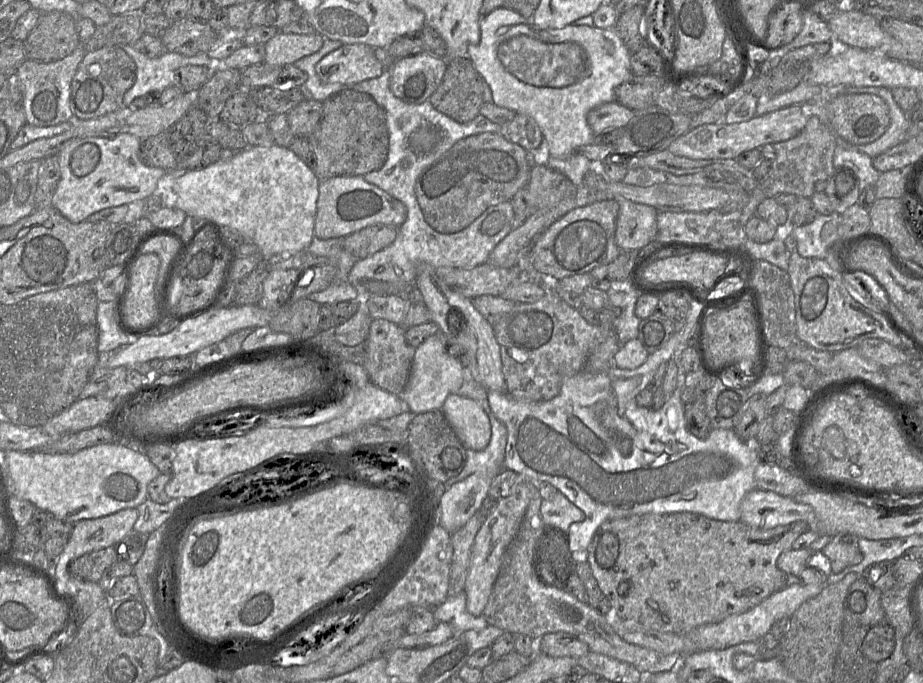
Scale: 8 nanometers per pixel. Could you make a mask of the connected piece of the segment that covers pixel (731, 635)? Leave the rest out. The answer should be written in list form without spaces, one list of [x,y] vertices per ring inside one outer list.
[[[810,549],[787,550],[777,559],[777,567],[786,575],[786,585],[750,610],[728,616],[723,621],[696,627],[686,635],[695,643],[698,650],[720,650],[743,642],[760,641],[768,634],[772,624],[783,617],[791,617],[807,600],[817,596],[826,586],[826,577],[808,566]]]

